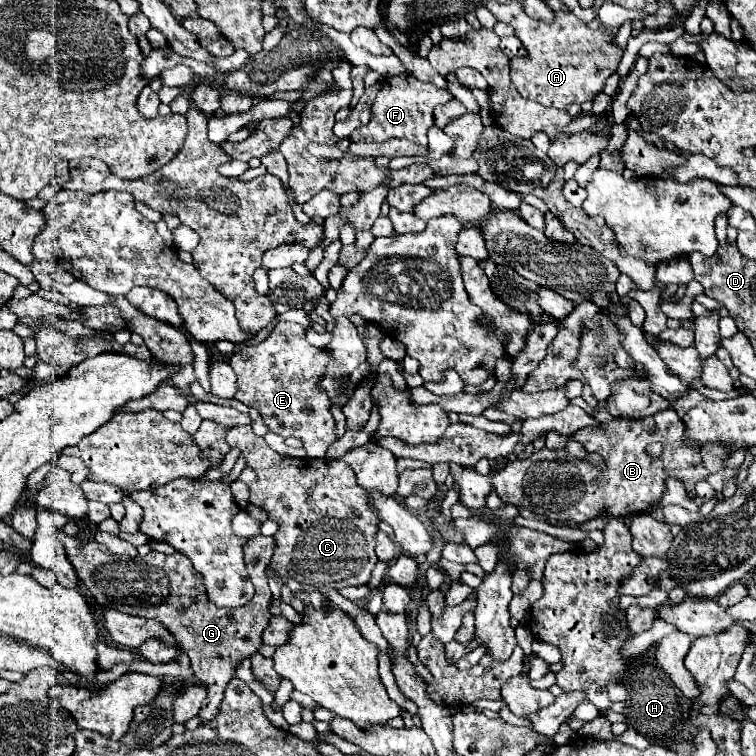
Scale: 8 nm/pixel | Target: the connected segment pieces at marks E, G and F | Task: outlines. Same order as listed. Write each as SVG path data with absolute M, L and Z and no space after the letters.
M279 322L273 332L265 340L257 340L251 344L245 344L237 348L229 360L231 368L237 374L237 394L235 398L241 400L243 404L257 408L263 422L267 424L269 432L279 434L283 438L297 436L303 440L303 448L309 458L325 458L327 448L335 442L335 420L329 412L329 398L327 394L317 386L319 378L323 376L325 364L329 364L329 352L315 348L307 342L305 338L305 328L295 322Z
M59 532L59 540L63 540L67 558L71 560L77 570L77 576L93 594L99 606L115 606L117 610L127 612L131 616L153 618L167 626L167 630L175 636L177 644L189 656L193 678L207 690L207 698L199 712L201 722L217 718L225 684L235 676L235 666L243 658L255 654L263 644L261 632L271 616L267 608L271 600L271 590L267 586L265 568L271 562L275 538L259 534L249 538L243 546L245 566L251 576L251 582L255 584L255 596L249 604L241 608L221 608L207 600L201 574L195 571L189 558L179 552L173 556L149 552L147 556L121 558L111 554L95 540L81 544L63 532Z
M411 74L403 76L391 76L391 86L383 84L375 98L375 112L371 112L369 124L355 130L355 134L349 138L351 142L385 142L389 138L407 138L415 144L427 146L427 130L435 124L433 110L439 104L447 104L453 100L453 94L449 90L441 90L433 84L425 84Z

